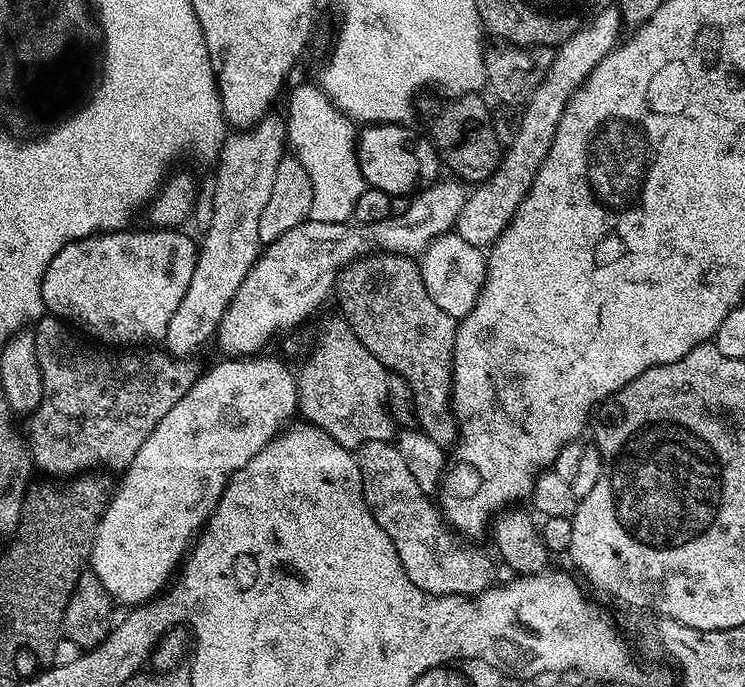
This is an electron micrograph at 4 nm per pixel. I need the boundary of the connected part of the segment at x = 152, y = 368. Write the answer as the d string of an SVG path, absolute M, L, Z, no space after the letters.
M45 314L35 321L34 331L36 333L36 353L38 354L38 366L42 370L42 402L37 406L35 412L32 413L27 421L28 432L26 428L26 439L28 449L32 452L32 462L37 469L44 471L43 475L48 478L71 478L81 474L91 473L93 470L108 470L104 468L120 468L127 469L132 463L134 454L138 454L138 450L142 446L142 442L146 442L146 438L150 438L150 434L158 426L158 422L162 422L162 418L166 418L166 414L170 414L170 410L177 402L182 399L196 383L198 379L198 371L196 368L184 358L177 358L167 351L160 352L142 352L146 350L108 350L112 352L103 352L103 347L91 348L88 344L79 344L71 327L62 319L57 319L51 314Z

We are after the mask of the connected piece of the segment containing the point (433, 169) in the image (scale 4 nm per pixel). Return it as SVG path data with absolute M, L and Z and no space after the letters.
M400 122L395 124L373 124L365 127L358 136L356 160L360 163L365 185L369 188L382 190L387 196L391 197L413 197L436 183L442 172L442 161L431 139L427 135L419 136L418 133L411 132L408 126Z

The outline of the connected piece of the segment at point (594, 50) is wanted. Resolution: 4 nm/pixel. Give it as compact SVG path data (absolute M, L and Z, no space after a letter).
M615 6L604 8L591 17L580 31L573 34L569 40L564 41L563 44L555 49L553 62L547 65L545 76L541 78L540 84L535 85L531 89L533 92L529 94L528 100L526 96L526 103L522 108L524 113L521 116L519 114L518 123L515 125L516 140L501 155L495 174L489 180L485 180L483 184L473 187L469 191L468 201L462 208L462 214L458 214L458 218L456 219L454 231L457 236L466 238L466 242L470 242L474 247L484 250L495 244L496 239L504 233L506 226L519 210L520 203L528 197L528 192L532 188L536 172L542 166L542 162L550 150L552 139L556 133L556 127L566 110L568 99L584 85L588 75L598 66L598 62L602 62L602 58L606 58L606 54L610 54L612 49L616 47L620 38L618 37L620 28L622 29L620 9Z

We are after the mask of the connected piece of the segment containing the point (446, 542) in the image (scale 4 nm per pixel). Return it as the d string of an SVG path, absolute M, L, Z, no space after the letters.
M379 440L366 442L361 448L355 449L354 455L358 462L358 470L362 474L364 483L364 497L374 514L374 522L386 530L386 538L394 542L394 550L398 550L398 558L402 562L402 570L406 570L406 578L418 586L418 590L428 592L432 596L466 596L474 597L479 592L493 587L492 560L480 548L475 548L475 543L464 542L459 548L452 541L453 533L449 525L442 522L442 513L434 503L433 497L414 482L414 474L406 466L406 458L402 458L399 447L395 443Z

